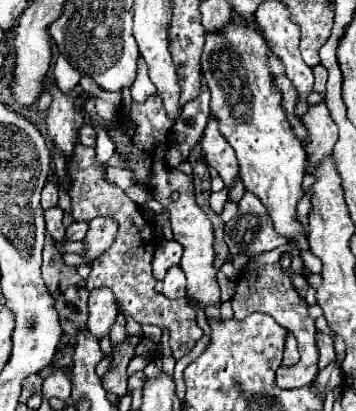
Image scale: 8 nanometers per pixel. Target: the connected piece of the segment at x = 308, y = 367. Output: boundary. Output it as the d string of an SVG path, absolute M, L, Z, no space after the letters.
M279 262L273 266L257 266L257 268L249 268L241 274L241 280L237 282L237 290L235 296L231 298L233 304L233 312L235 312L235 320L243 320L245 316L253 314L253 312L261 312L261 314L269 314L277 324L281 324L283 328L291 330L299 342L299 354L301 360L295 366L281 366L277 370L277 386L279 388L301 388L301 386L309 386L319 368L317 368L317 342L315 342L315 322L313 318L307 314L307 304L305 300L295 292L291 278L279 268Z

